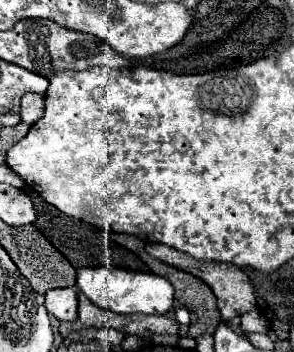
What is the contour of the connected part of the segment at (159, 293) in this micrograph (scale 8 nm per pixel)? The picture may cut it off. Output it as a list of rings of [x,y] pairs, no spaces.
[[[82,267],[78,269],[76,275],[76,287],[96,305],[110,309],[114,313],[166,313],[172,303],[174,303],[174,287],[168,279],[154,275],[154,273],[144,273],[144,271],[128,271],[128,269],[118,269],[118,267]]]

